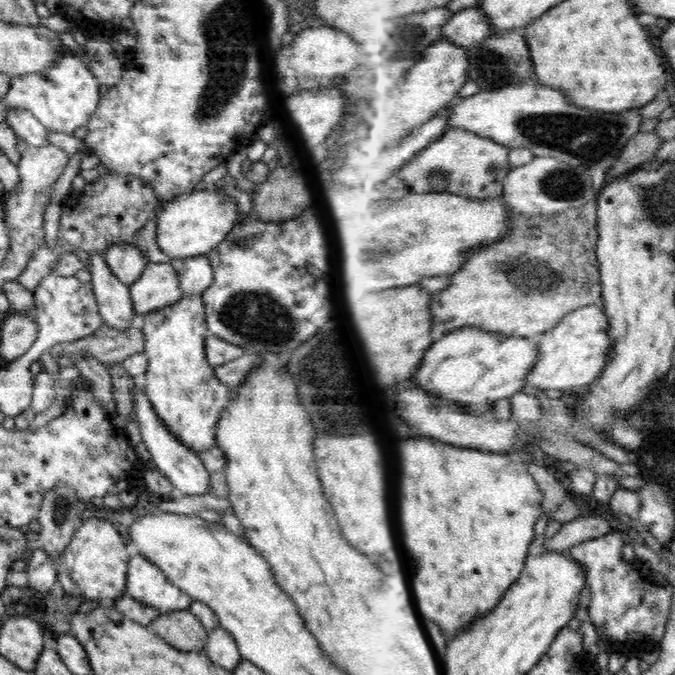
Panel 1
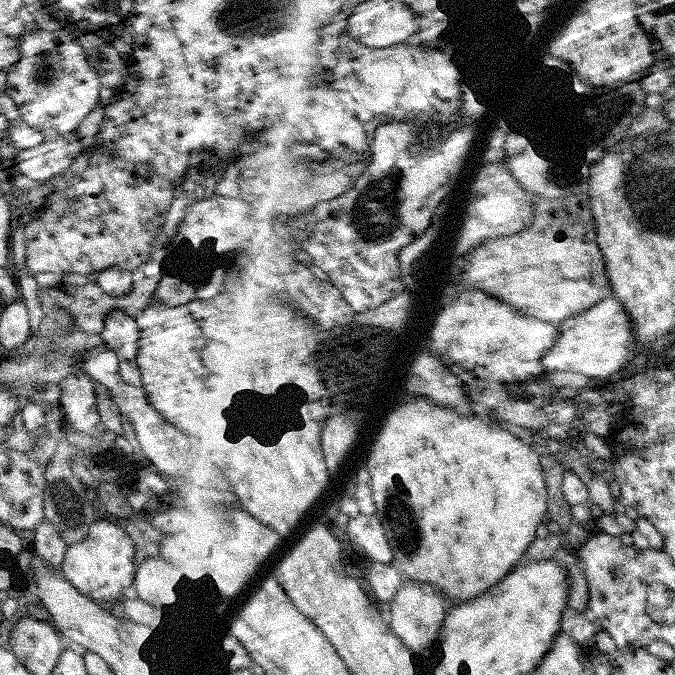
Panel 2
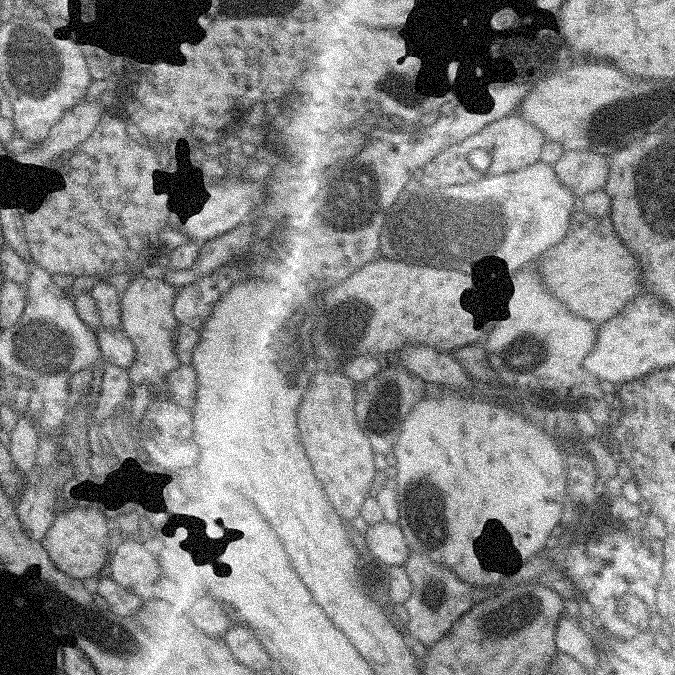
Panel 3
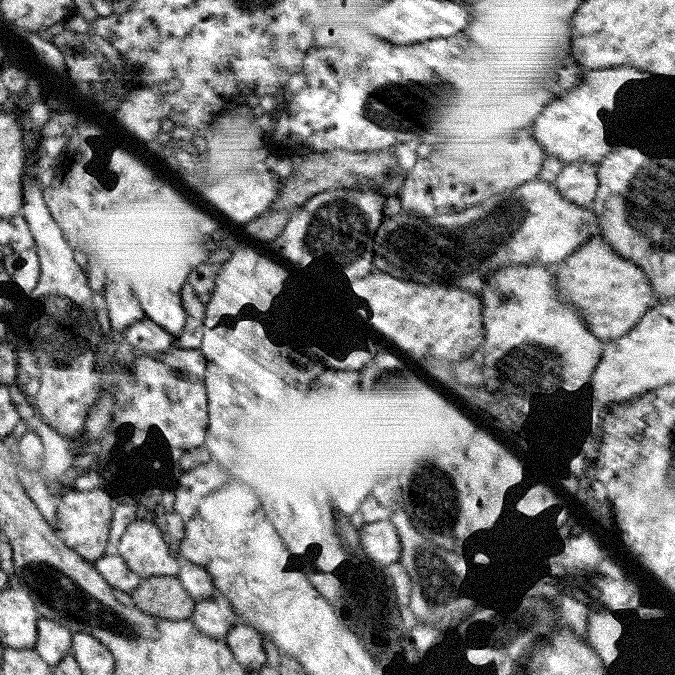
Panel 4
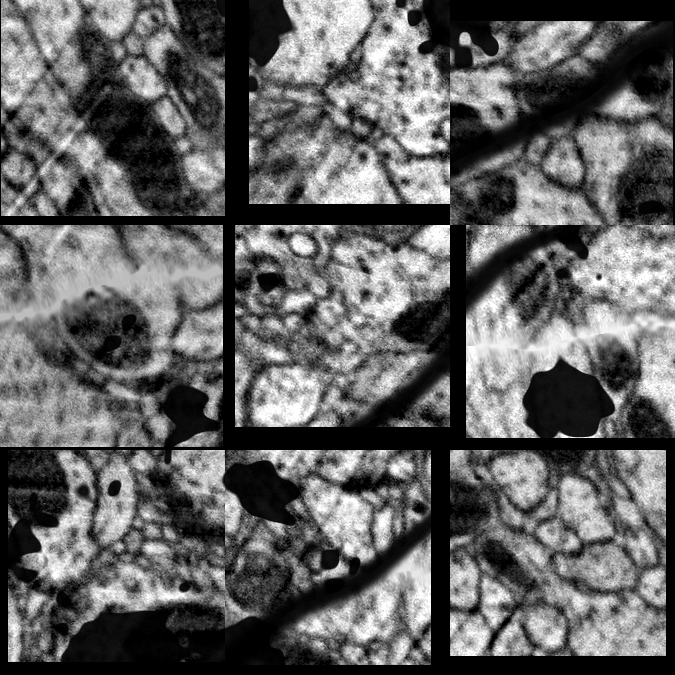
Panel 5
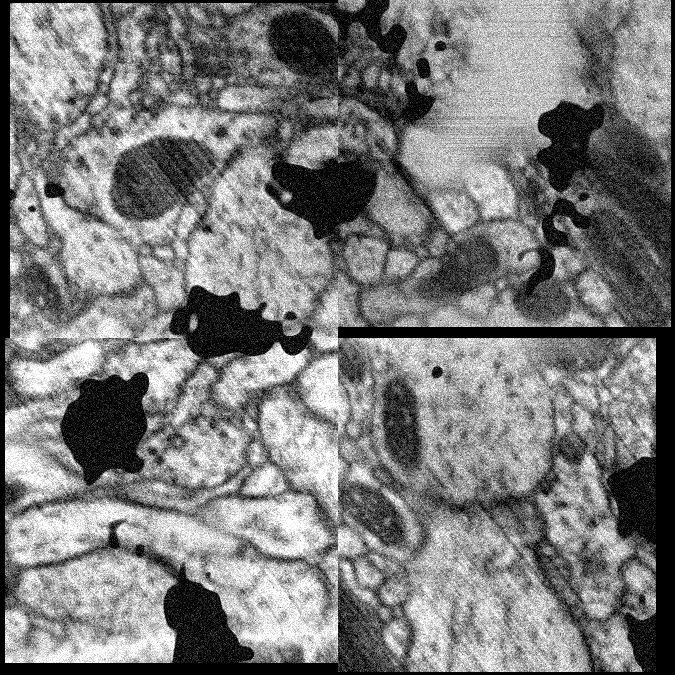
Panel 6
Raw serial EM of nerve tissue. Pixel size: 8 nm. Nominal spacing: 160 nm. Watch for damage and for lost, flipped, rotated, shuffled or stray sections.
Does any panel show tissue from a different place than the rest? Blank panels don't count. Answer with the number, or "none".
none

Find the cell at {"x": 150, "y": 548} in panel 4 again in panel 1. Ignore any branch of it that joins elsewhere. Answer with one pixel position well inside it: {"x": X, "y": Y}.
{"x": 147, "y": 583}

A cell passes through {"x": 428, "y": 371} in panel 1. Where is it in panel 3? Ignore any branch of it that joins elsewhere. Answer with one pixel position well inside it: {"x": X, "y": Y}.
{"x": 538, "y": 344}

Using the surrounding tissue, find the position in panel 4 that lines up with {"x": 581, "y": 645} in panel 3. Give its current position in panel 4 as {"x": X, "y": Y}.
{"x": 596, "y": 637}

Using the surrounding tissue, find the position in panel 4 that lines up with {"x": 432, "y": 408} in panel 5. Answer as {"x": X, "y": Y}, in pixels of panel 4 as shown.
{"x": 436, "y": 238}

